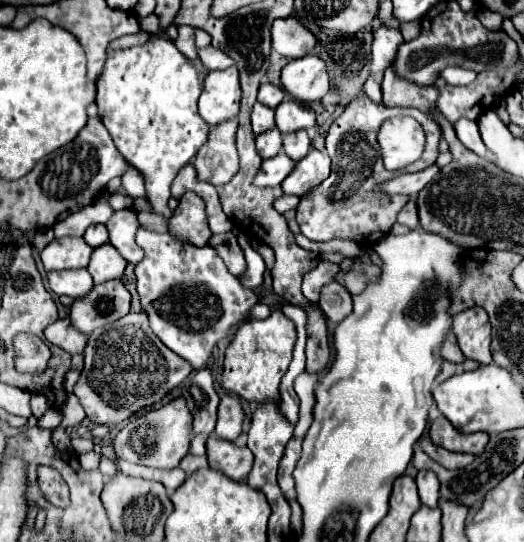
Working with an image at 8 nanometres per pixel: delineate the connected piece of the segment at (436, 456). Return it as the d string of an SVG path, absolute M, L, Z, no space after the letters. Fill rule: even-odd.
M424 434L420 440L418 440L418 446L434 460L434 462L438 462L440 466L444 466L444 468L448 468L448 470L456 470L456 468L464 468L464 466L468 466L468 462L472 462L472 454L454 454L454 452L448 452L448 450L444 450L444 448L438 448L438 446L434 446L432 442L430 442L430 436L428 434Z

